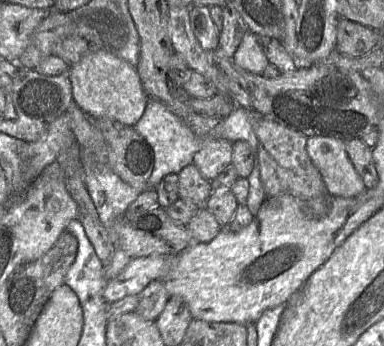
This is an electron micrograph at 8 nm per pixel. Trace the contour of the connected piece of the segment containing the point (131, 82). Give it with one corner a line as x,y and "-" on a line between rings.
104,49
89,52
78,63
72,65
69,79
75,104
89,118
106,118
133,126
142,117
149,101
137,68

